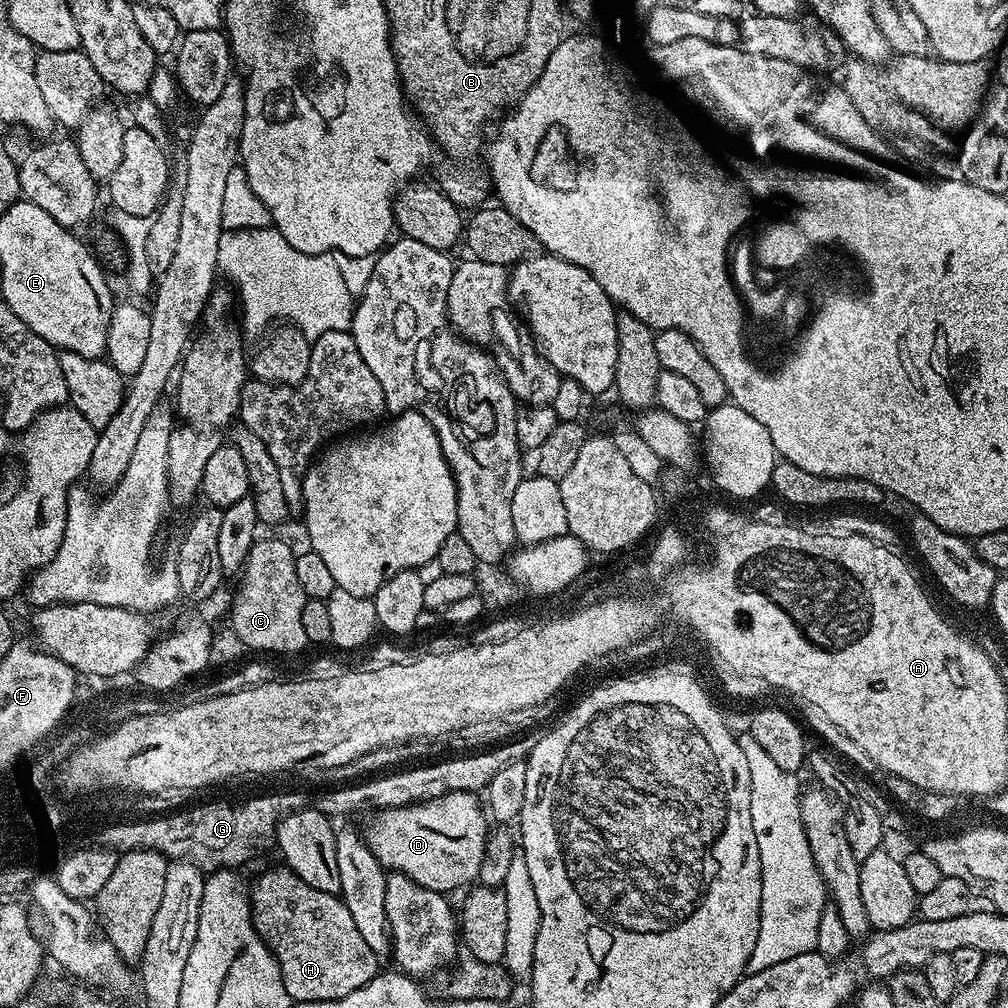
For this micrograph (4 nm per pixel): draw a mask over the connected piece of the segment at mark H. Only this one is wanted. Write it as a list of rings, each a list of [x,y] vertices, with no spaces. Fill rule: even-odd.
[[[279,867],[253,886],[250,907],[252,926],[280,967],[283,995],[293,1002],[337,1000],[369,984],[378,975],[378,957],[366,946],[343,900],[337,893],[306,886],[298,874]]]

